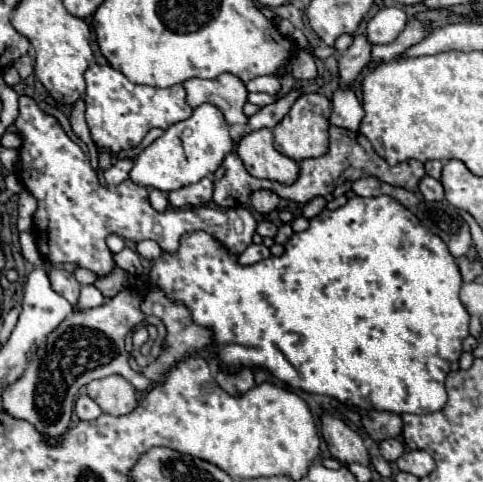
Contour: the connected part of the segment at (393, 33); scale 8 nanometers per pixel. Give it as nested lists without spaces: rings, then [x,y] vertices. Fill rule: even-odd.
[[[383,8],[379,10],[365,28],[365,36],[371,44],[391,44],[403,32],[407,24],[407,16],[399,8]]]

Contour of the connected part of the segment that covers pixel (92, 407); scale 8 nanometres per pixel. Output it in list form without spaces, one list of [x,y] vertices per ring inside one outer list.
[[[81,394],[81,396],[77,398],[77,402],[75,402],[75,412],[77,412],[77,416],[79,416],[81,420],[95,420],[95,418],[101,414],[99,406],[97,406],[87,394]]]

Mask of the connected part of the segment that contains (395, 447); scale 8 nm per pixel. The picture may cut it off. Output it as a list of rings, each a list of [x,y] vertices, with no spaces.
[[[387,438],[387,440],[383,440],[383,442],[379,444],[379,448],[381,448],[381,456],[383,456],[385,460],[389,460],[389,462],[395,462],[395,460],[405,452],[403,442],[397,440],[397,438]]]

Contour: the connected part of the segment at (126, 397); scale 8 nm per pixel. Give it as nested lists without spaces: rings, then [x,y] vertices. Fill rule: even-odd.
[[[107,376],[87,384],[87,394],[107,414],[129,414],[137,406],[135,388],[123,376]]]

